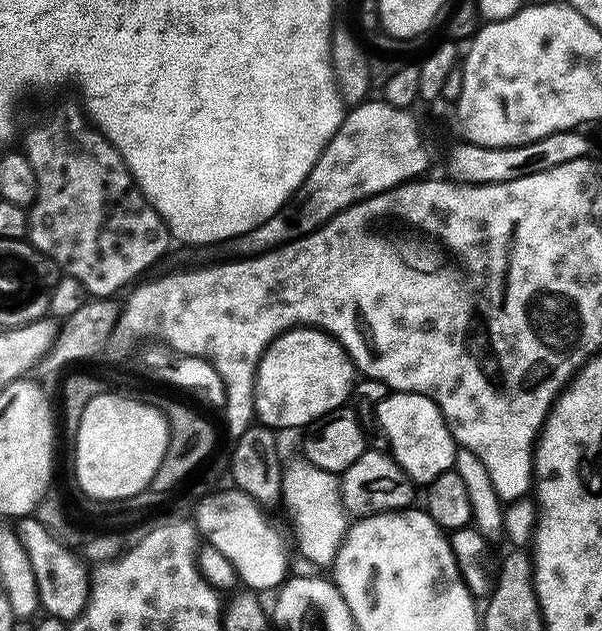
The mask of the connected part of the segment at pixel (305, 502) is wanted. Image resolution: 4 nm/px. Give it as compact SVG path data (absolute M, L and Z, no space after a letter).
M297 459L285 464L282 474L282 503L288 507L296 529L301 555L316 565L331 566L349 529L342 508L341 484L337 474L324 471L310 462Z

